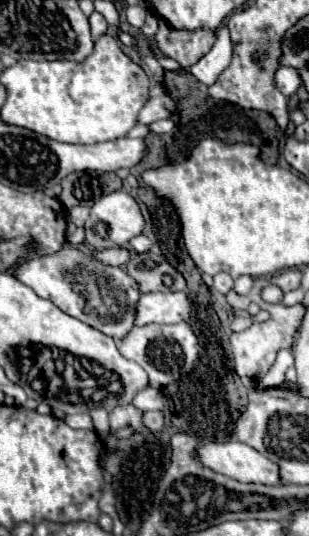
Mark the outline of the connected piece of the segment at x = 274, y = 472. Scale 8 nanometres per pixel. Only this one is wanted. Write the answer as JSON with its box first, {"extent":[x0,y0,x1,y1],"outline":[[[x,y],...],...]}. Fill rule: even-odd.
{"extent":[198,440,280,486],"outline":[[[234,440],[226,444],[206,442],[198,450],[198,458],[204,466],[238,482],[252,482],[266,486],[280,484],[280,468],[264,454],[256,452],[244,442]]]}

